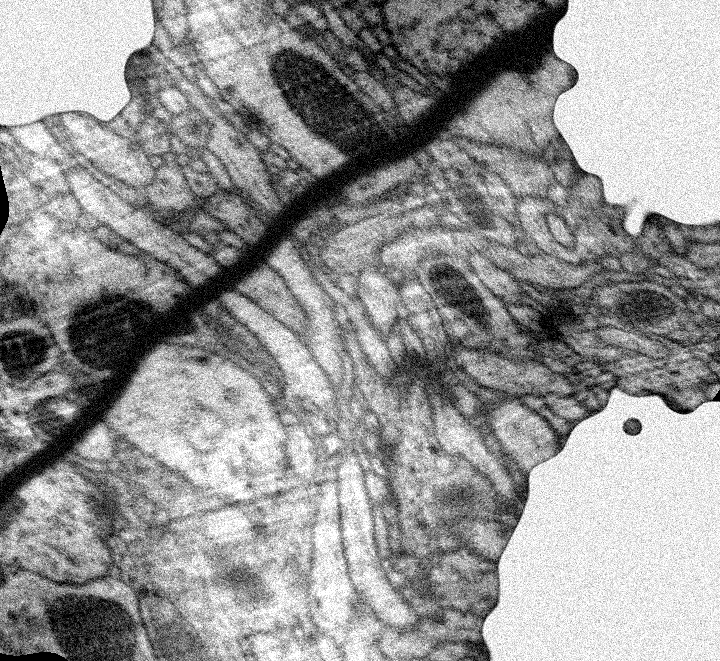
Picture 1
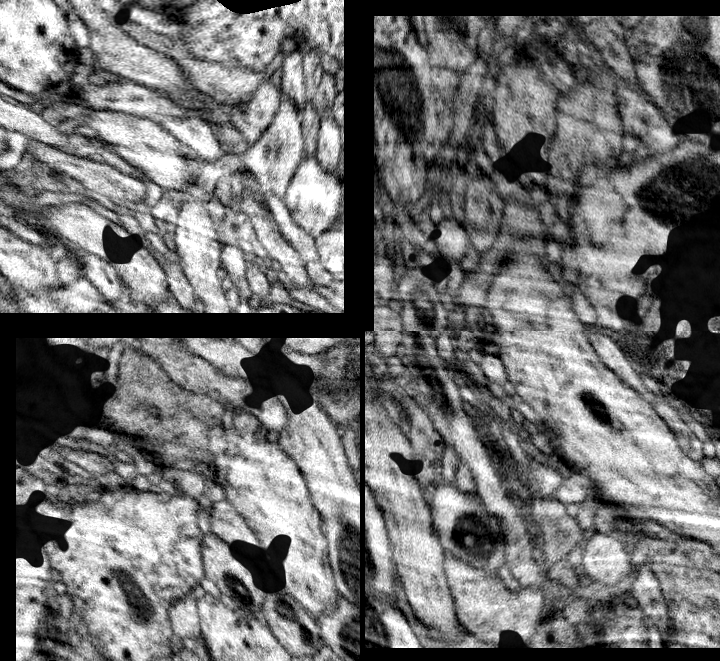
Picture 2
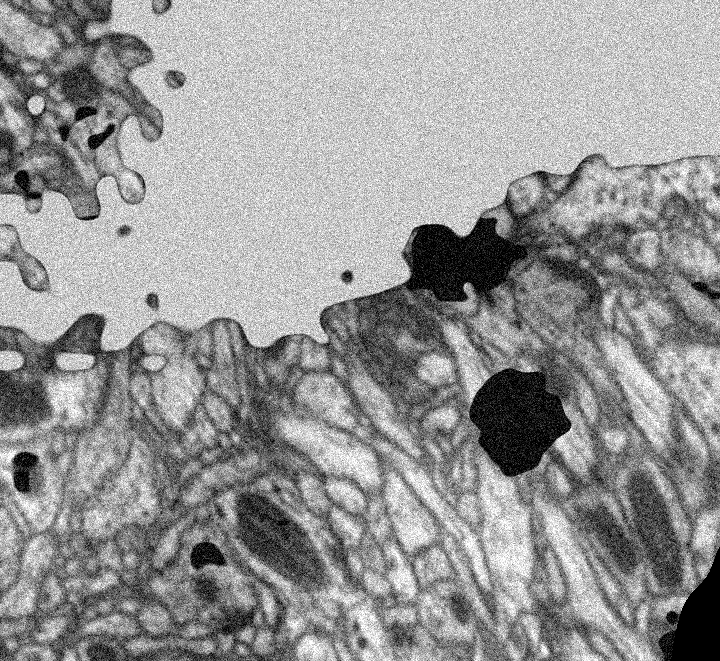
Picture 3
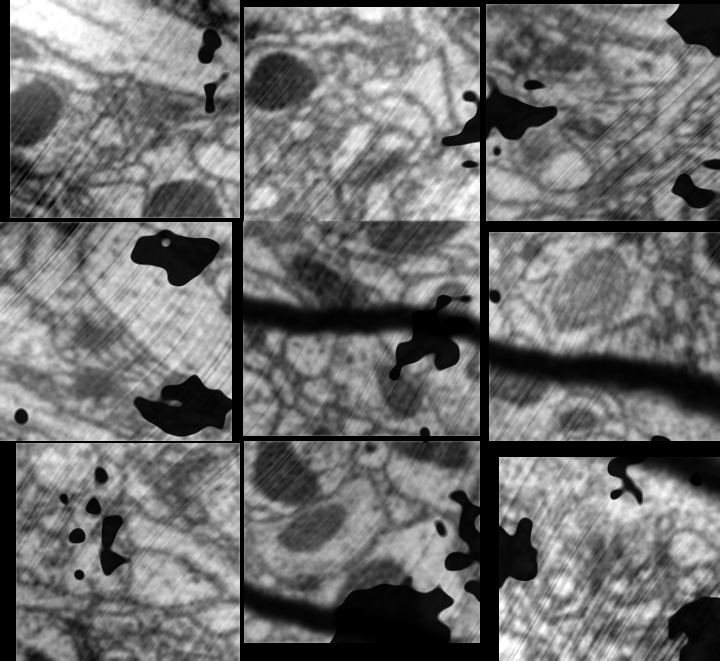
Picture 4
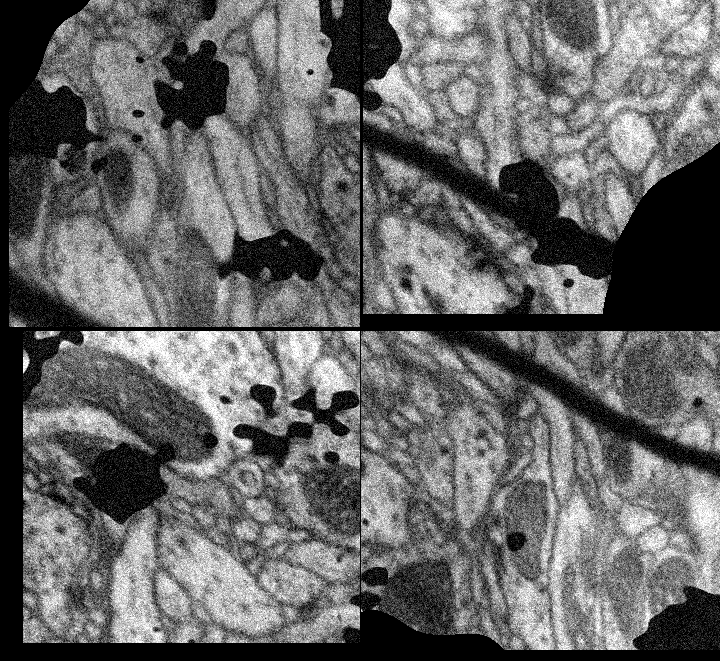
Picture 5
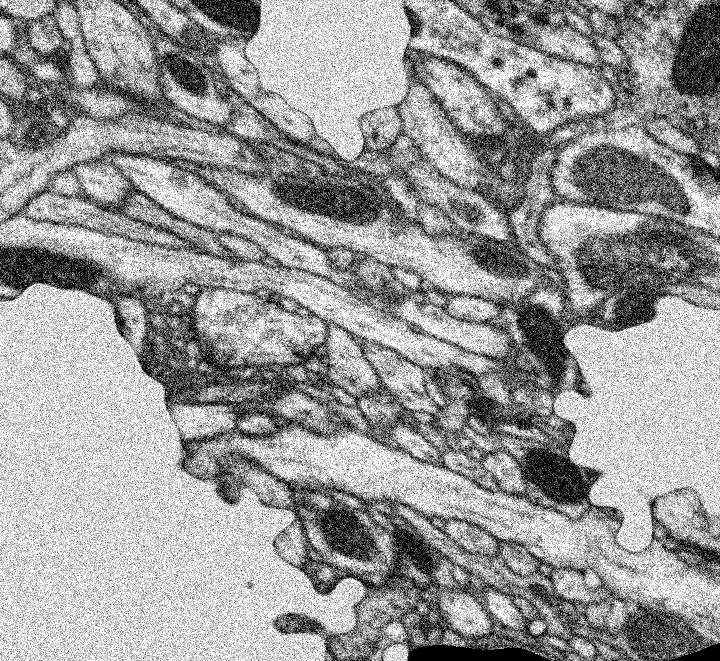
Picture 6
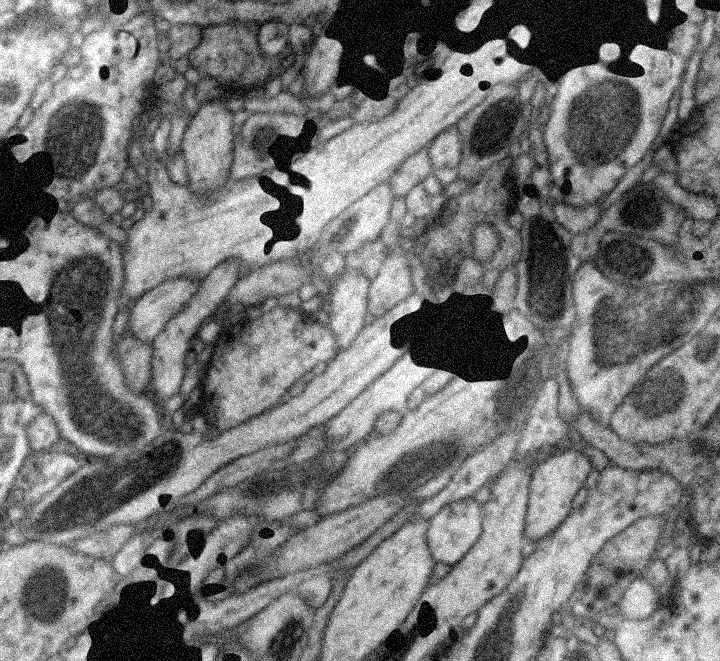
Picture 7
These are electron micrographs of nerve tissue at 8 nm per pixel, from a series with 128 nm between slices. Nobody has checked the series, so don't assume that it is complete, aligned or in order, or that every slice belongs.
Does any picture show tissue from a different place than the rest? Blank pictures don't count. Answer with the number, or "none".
4

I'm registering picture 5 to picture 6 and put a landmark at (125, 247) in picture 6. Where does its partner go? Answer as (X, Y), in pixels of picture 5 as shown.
(288, 97)

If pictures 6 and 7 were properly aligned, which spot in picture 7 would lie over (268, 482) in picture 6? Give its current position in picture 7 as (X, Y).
(221, 199)

